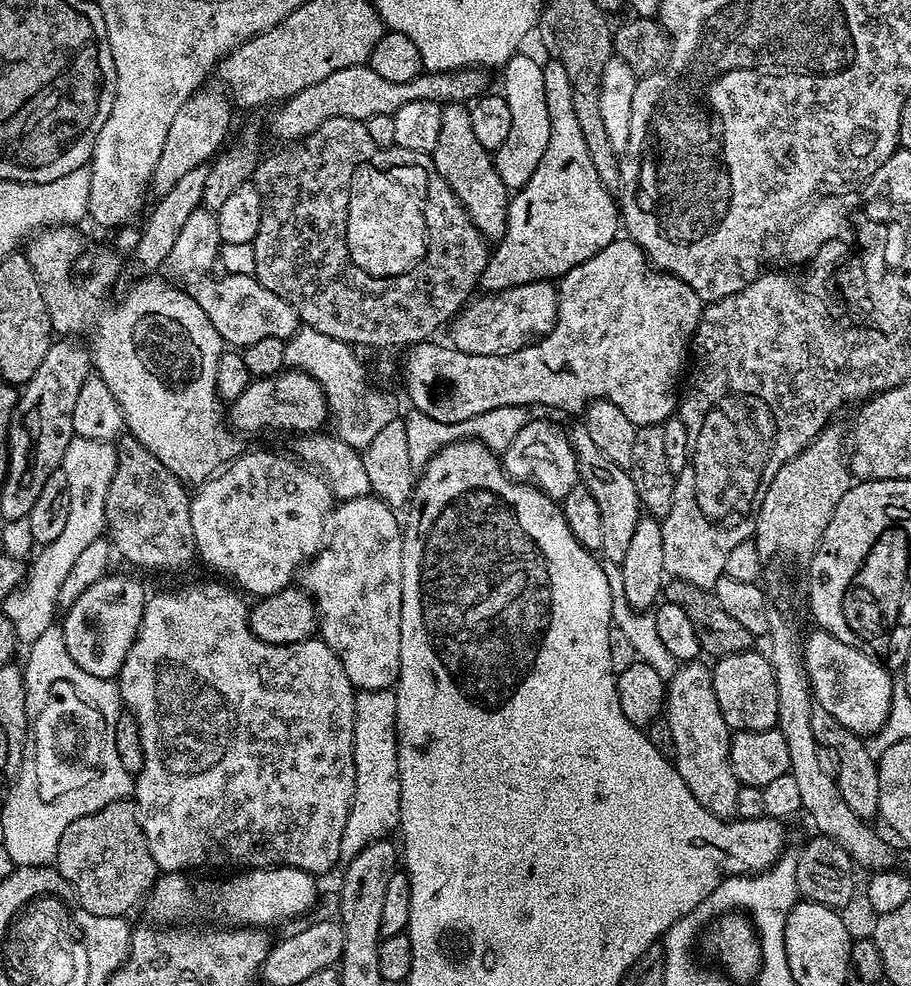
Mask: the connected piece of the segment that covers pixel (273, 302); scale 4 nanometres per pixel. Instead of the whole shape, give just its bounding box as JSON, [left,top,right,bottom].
[194,273,301,350]

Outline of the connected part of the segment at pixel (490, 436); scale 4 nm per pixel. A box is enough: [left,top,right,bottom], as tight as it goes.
[403,406,530,470]

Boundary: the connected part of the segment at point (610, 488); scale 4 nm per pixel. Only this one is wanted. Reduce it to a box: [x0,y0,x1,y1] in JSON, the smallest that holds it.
[570,422,642,561]

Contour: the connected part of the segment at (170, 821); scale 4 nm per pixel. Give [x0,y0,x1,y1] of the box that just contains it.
[118,583,357,874]

